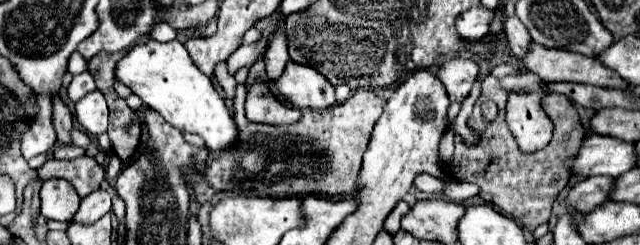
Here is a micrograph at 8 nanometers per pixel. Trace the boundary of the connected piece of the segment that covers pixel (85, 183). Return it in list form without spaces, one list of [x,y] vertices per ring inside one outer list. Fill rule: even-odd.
[[[79,157],[75,161],[47,161],[37,169],[41,177],[63,177],[67,179],[81,197],[97,191],[105,181],[105,171],[91,157]]]

